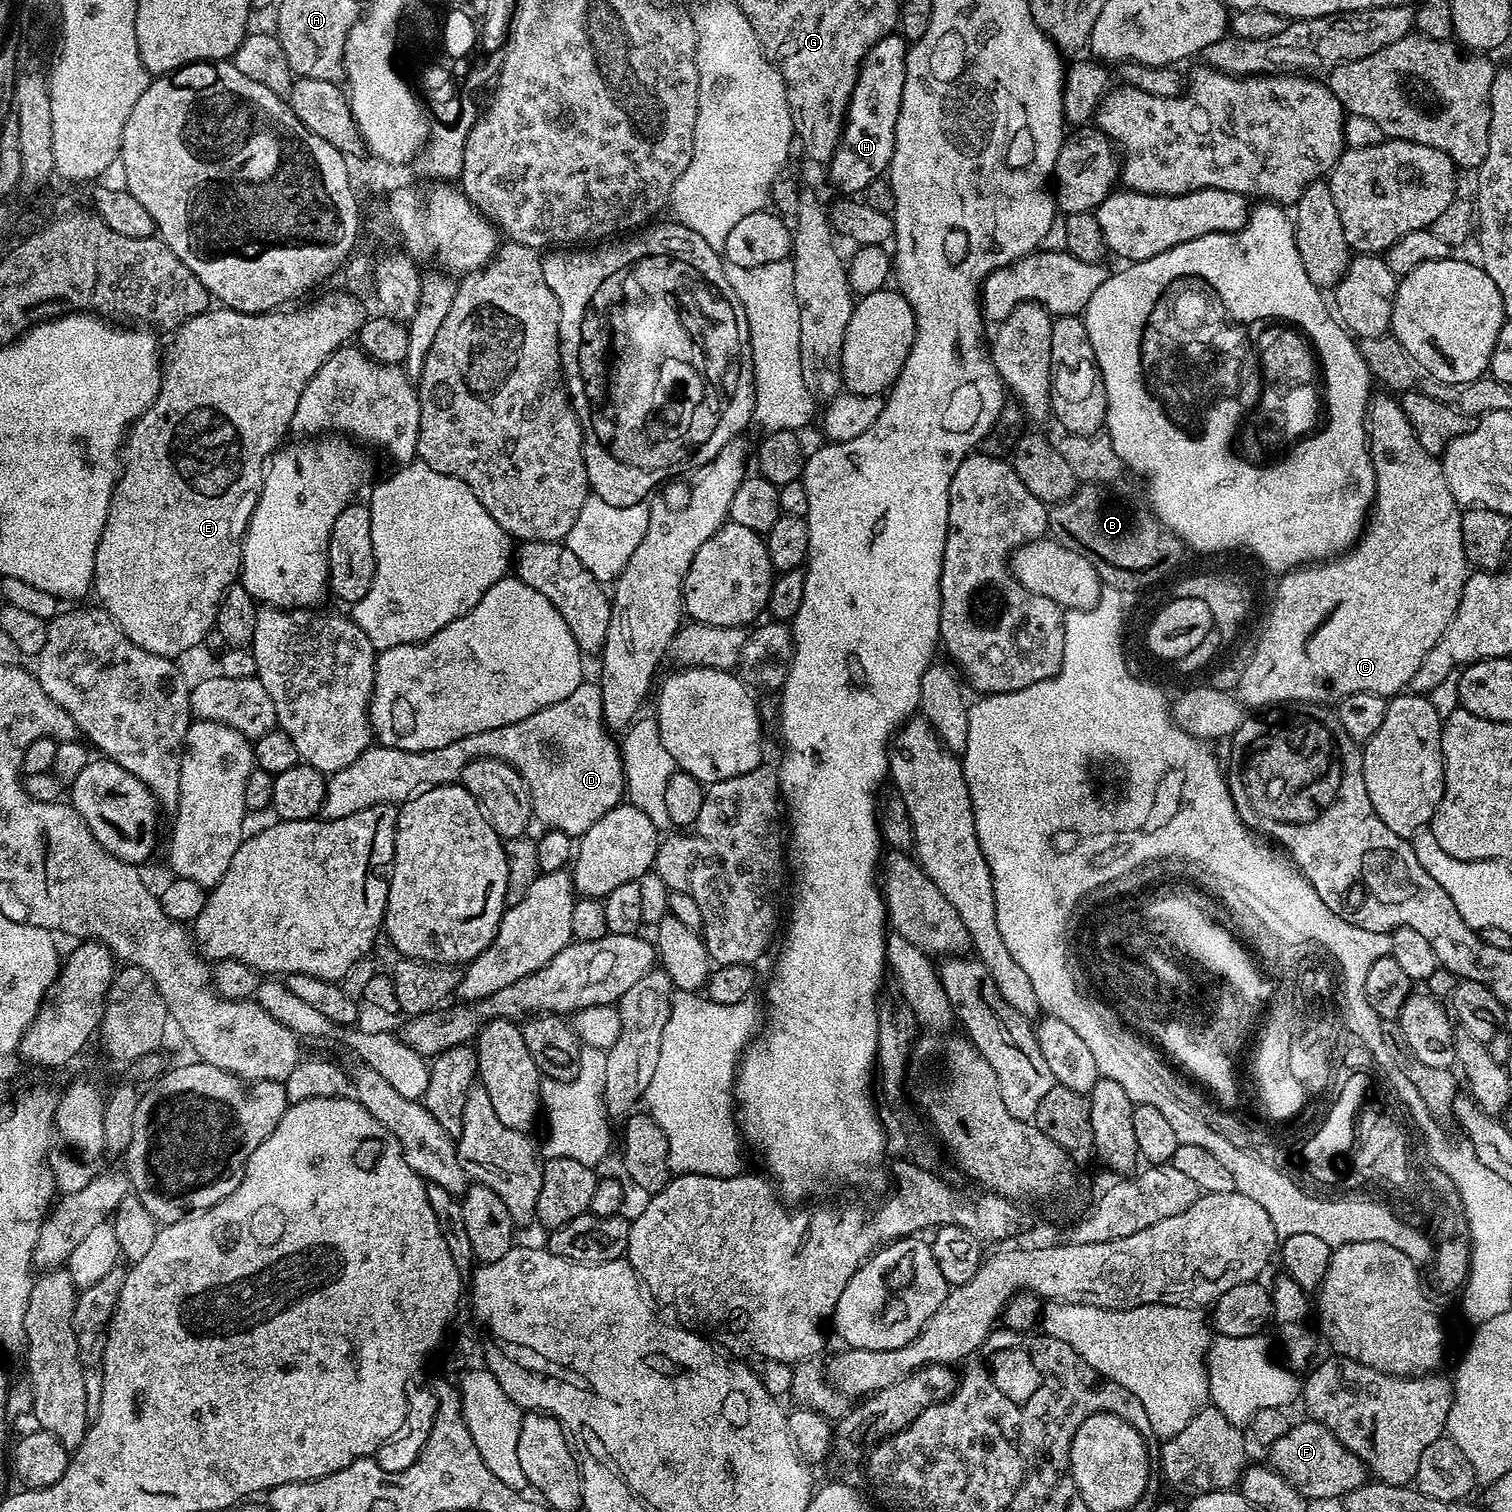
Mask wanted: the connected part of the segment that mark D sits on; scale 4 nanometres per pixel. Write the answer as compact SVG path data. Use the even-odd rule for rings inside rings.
M583 682L568 698L530 714L528 718L522 718L512 725L470 734L461 740L450 742L448 746L442 746L441 749L407 752L383 746L368 748L358 754L358 758L354 758L350 766L327 777L322 816L326 820L337 820L350 814L358 814L358 810L366 810L375 804L405 804L418 794L426 794L426 790L457 783L462 770L471 760L489 756L504 760L511 768L518 770L524 785L528 787L533 817L537 821L541 820L545 829L562 830L573 838L579 838L586 830L590 830L590 826L594 826L594 822L598 822L598 818L614 810L614 806L618 806L626 796L621 745L616 740L612 741L611 735L613 733L604 722L599 683Z

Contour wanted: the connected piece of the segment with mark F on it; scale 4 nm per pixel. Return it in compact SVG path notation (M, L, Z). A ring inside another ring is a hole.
M1304 1418L1301 1424L1293 1423L1288 1432L1274 1441L1266 1453L1267 1463L1273 1470L1312 1502L1339 1501L1348 1491L1362 1486L1366 1481L1366 1469L1362 1461L1350 1454L1350 1450L1346 1450L1346 1446L1342 1446L1342 1442L1338 1442L1334 1434L1326 1430L1326 1426L1311 1418Z

